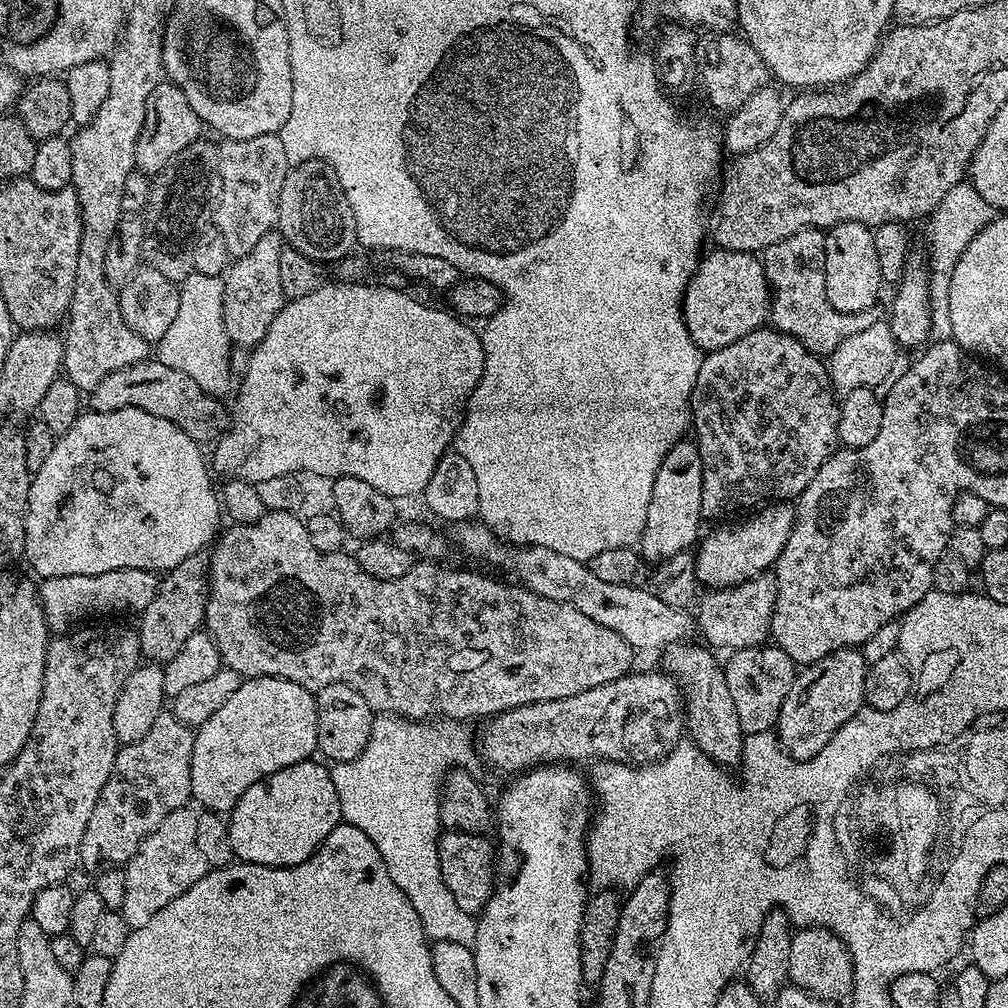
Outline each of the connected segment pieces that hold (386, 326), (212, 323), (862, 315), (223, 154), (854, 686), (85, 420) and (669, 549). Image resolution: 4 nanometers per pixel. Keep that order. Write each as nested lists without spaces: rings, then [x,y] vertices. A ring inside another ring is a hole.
[[[325,282],[321,288],[314,290],[314,294],[306,294],[302,298],[294,298],[287,301],[278,310],[278,314],[274,318],[274,322],[270,322],[270,330],[266,330],[266,338],[262,338],[262,342],[258,342],[256,347],[251,349],[248,360],[248,369],[244,372],[244,381],[240,384],[240,393],[236,396],[236,409],[233,407],[230,412],[230,427],[215,441],[216,453],[210,456],[210,464],[217,473],[221,472],[221,477],[231,478],[233,480],[245,480],[251,484],[258,485],[270,478],[277,478],[278,475],[303,474],[302,472],[313,472],[316,476],[328,476],[327,478],[335,478],[338,476],[353,476],[354,478],[362,478],[362,482],[370,482],[370,486],[374,486],[378,490],[382,490],[382,494],[393,498],[401,498],[400,496],[416,496],[419,497],[423,493],[425,486],[430,482],[430,474],[434,474],[434,470],[438,466],[438,462],[444,456],[444,453],[453,447],[454,441],[460,431],[460,421],[464,419],[464,408],[468,404],[470,394],[474,390],[474,386],[478,386],[478,382],[482,378],[482,370],[484,369],[484,347],[480,341],[480,332],[472,329],[471,323],[465,322],[461,317],[453,314],[451,311],[445,310],[443,307],[431,308],[428,304],[423,304],[420,300],[415,300],[412,296],[407,296],[404,292],[399,292],[396,288],[383,288],[380,284],[364,284],[365,282]]]
[[[192,272],[179,285],[180,301],[178,314],[170,330],[158,341],[158,358],[174,370],[182,370],[189,378],[194,378],[202,390],[217,398],[227,397],[232,384],[232,356],[228,353],[230,341],[226,334],[222,298],[224,297],[224,276],[198,274]]]
[[[803,228],[790,234],[790,238],[782,238],[782,242],[774,242],[774,246],[764,249],[762,259],[772,293],[771,327],[802,341],[810,351],[831,354],[850,338],[850,334],[858,334],[882,319],[879,307],[861,312],[839,312],[830,306],[830,298],[826,298],[824,232],[821,229]]]
[[[258,134],[258,138],[237,140],[224,138],[219,141],[218,147],[220,170],[218,195],[214,200],[214,226],[226,242],[229,257],[239,258],[254,250],[262,234],[276,228],[282,182],[286,182],[290,165],[286,158],[286,146],[282,146],[282,138],[278,134]]]
[[[859,647],[834,650],[830,654],[826,654],[826,658],[807,665],[790,686],[790,690],[782,702],[780,717],[776,720],[774,732],[780,741],[780,747],[794,760],[809,760],[819,754],[822,746],[826,746],[826,742],[830,742],[830,738],[838,729],[853,714],[865,707],[864,683],[867,673],[868,665],[864,663],[864,654]]]
[[[127,408],[113,412],[81,411],[74,426],[70,426],[70,430],[66,430],[64,435],[57,439],[54,450],[50,450],[50,458],[46,458],[46,462],[42,462],[42,470],[35,472],[32,477],[32,489],[28,495],[28,513],[24,527],[26,530],[24,556],[26,561],[28,560],[29,566],[40,575],[40,578],[93,576],[123,568],[163,574],[174,566],[186,562],[186,558],[203,553],[205,551],[203,548],[207,549],[213,543],[214,537],[221,527],[222,501],[217,489],[215,487],[212,489],[213,473],[210,471],[210,464],[206,456],[200,453],[200,448],[201,445],[188,437],[177,424],[166,422],[166,418],[158,418],[154,414],[146,414],[146,410]]]
[[[685,438],[678,441],[664,455],[658,466],[650,506],[646,510],[646,526],[642,530],[638,541],[638,551],[641,557],[645,561],[659,562],[668,560],[679,552],[689,551],[701,535],[701,510],[702,458],[695,443],[691,439]]]

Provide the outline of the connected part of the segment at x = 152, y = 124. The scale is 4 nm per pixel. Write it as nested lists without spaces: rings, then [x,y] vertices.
[[[162,82],[154,86],[146,102],[146,118],[142,122],[142,130],[134,146],[135,171],[149,174],[161,172],[175,156],[186,150],[186,146],[201,139],[200,128],[202,121],[198,114],[194,114],[194,106],[186,102],[186,94],[182,94],[178,85]]]

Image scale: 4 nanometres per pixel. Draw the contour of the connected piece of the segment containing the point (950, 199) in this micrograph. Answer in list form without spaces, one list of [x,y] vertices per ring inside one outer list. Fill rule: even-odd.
[[[970,182],[954,186],[946,198],[942,198],[939,206],[927,217],[928,224],[928,252],[926,251],[926,263],[930,269],[928,278],[928,299],[930,301],[930,332],[936,338],[951,337],[950,326],[950,278],[958,258],[966,250],[966,246],[986,227],[994,218],[994,210],[974,190]]]

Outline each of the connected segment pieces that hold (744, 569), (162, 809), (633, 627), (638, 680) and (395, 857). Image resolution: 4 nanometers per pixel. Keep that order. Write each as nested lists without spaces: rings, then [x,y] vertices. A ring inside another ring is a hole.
[[[788,502],[765,504],[759,510],[745,515],[741,524],[733,528],[716,526],[708,537],[705,535],[695,549],[696,578],[709,589],[728,588],[731,584],[741,584],[759,572],[767,572],[775,565],[790,536],[792,522],[796,517],[793,505]],[[704,540],[704,541],[703,541]],[[700,548],[700,549],[699,549]]]
[[[165,710],[158,722],[150,726],[146,738],[125,744],[117,751],[114,770],[110,770],[110,778],[106,778],[106,786],[102,786],[102,794],[98,794],[94,814],[90,814],[90,822],[86,822],[86,834],[82,834],[80,864],[83,867],[99,869],[103,864],[127,865],[145,838],[170,813],[189,803],[192,795],[190,766],[195,741],[193,729]]]
[[[460,522],[455,525],[455,528],[458,547],[465,548],[470,555],[477,556],[480,560],[497,560],[502,567],[513,568],[520,575],[518,580],[523,587],[542,598],[554,598],[554,602],[566,602],[570,606],[574,606],[574,610],[582,610],[582,614],[586,614],[586,618],[591,618],[593,622],[599,622],[601,626],[606,626],[606,630],[614,630],[614,634],[622,634],[622,638],[626,638],[626,642],[633,650],[645,648],[648,652],[658,651],[657,653],[659,653],[661,650],[671,648],[673,644],[687,641],[691,637],[688,635],[694,632],[694,616],[691,611],[666,606],[666,602],[662,602],[662,598],[658,598],[647,587],[636,588],[635,583],[615,584],[602,581],[594,574],[590,574],[585,561],[575,560],[567,554],[558,554],[558,550],[546,550],[546,546],[529,544],[519,550],[512,550],[516,552],[507,552],[506,549],[500,548],[501,541],[483,522]]]
[[[633,670],[614,682],[582,690],[582,694],[570,698],[543,700],[499,712],[485,719],[483,724],[484,729],[478,732],[479,755],[481,752],[494,767],[511,774],[545,762],[576,762],[572,760],[582,760],[586,756],[621,762],[633,758],[655,762],[686,732],[682,689],[660,670]]]
[[[380,714],[373,719],[372,722],[372,729],[370,730],[370,738],[366,742],[366,746],[362,750],[362,754],[358,758],[354,758],[353,760],[348,760],[345,764],[336,764],[335,767],[331,769],[331,774],[332,774],[332,781],[334,782],[334,790],[338,794],[338,802],[340,803],[340,818],[341,821],[345,824],[349,824],[350,826],[358,826],[358,830],[362,830],[363,832],[370,832],[372,836],[374,836],[374,846],[378,846],[378,854],[382,854],[382,862],[386,862],[386,870],[390,870],[390,878],[394,878],[394,886],[398,886],[398,890],[402,890],[402,894],[406,894],[406,898],[410,902],[410,906],[414,906],[414,910],[418,910],[418,918],[422,922],[422,926],[424,927],[424,934],[425,936],[428,937],[429,941],[435,942],[437,940],[445,940],[446,942],[458,942],[459,944],[466,944],[469,946],[475,945],[476,943],[476,929],[474,927],[474,916],[473,913],[467,912],[466,910],[462,910],[462,906],[458,906],[458,902],[454,902],[454,894],[450,894],[450,890],[446,890],[446,882],[442,882],[442,870],[440,869],[440,863],[438,862],[438,846],[434,841],[430,840],[430,844],[418,844],[420,840],[416,840],[414,844],[410,844],[408,842],[408,838],[406,838],[406,842],[404,842],[404,838],[382,838],[382,828],[370,828],[370,818],[368,818],[368,812],[366,810],[362,810],[362,792],[440,792],[440,789],[442,787],[442,781],[444,778],[444,773],[448,771],[449,768],[458,768],[464,765],[467,765],[469,762],[467,761],[468,759],[471,758],[472,752],[474,756],[474,732],[471,732],[469,725],[467,723],[461,722],[459,720],[446,720],[446,719],[441,719],[439,722],[421,722],[419,720],[409,720],[408,717],[406,716],[389,716],[387,714]]]

